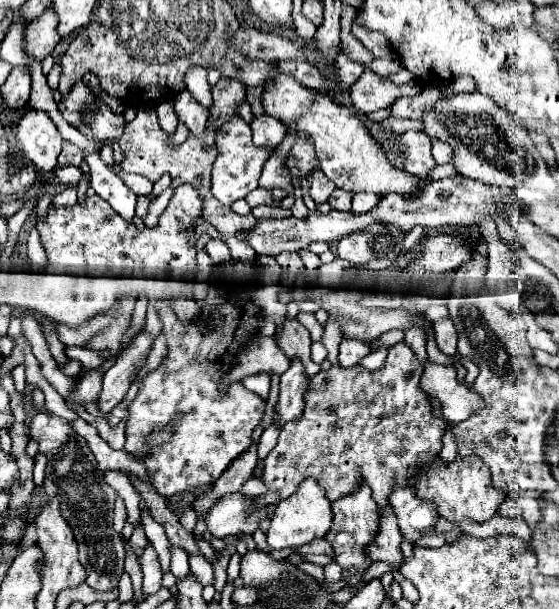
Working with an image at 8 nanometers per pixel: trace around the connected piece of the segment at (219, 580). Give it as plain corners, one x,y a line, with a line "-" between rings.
194,533
194,535
198,537
198,547
200,547
202,555
212,565
212,571
214,571
214,589
216,589
216,593
220,593
224,589
224,585
226,585
226,579
228,579
226,567
228,567
228,561
230,561
230,553
226,549
214,551
208,541
204,541
198,533

